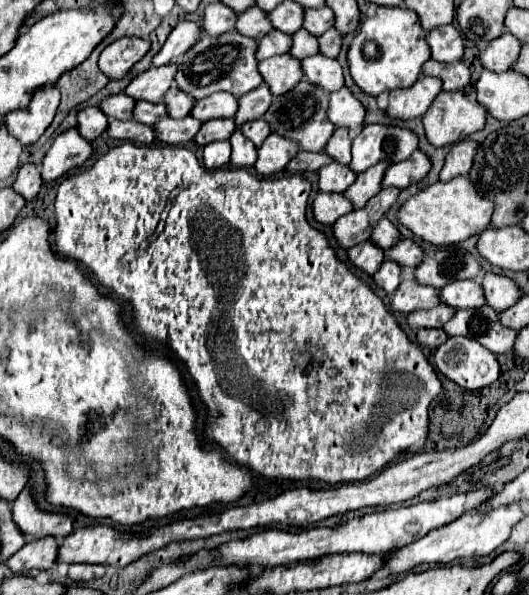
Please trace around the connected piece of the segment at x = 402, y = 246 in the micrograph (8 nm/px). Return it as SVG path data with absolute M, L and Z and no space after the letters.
M402 239L394 245L394 249L390 249L386 253L386 257L394 259L402 267L416 267L416 263L420 263L420 259L424 259L424 249L418 243L414 243L412 239Z

